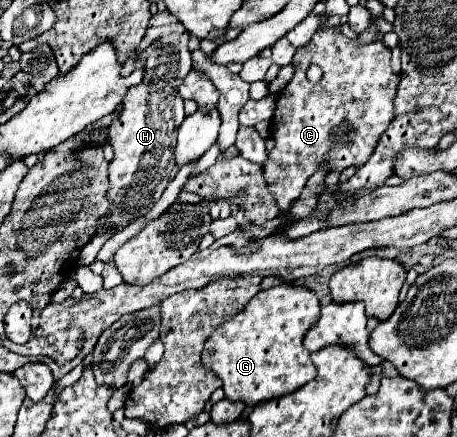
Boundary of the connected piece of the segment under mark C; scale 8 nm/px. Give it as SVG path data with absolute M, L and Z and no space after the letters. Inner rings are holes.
M338 26L318 30L306 48L298 48L294 66L294 78L276 100L272 118L276 146L264 164L264 178L280 212L290 210L322 162L330 162L336 172L366 164L374 144L378 144L394 118L394 98L400 84L398 74L390 66L390 50L382 40L360 44L346 38ZM310 64L320 66L320 82L306 78Z

